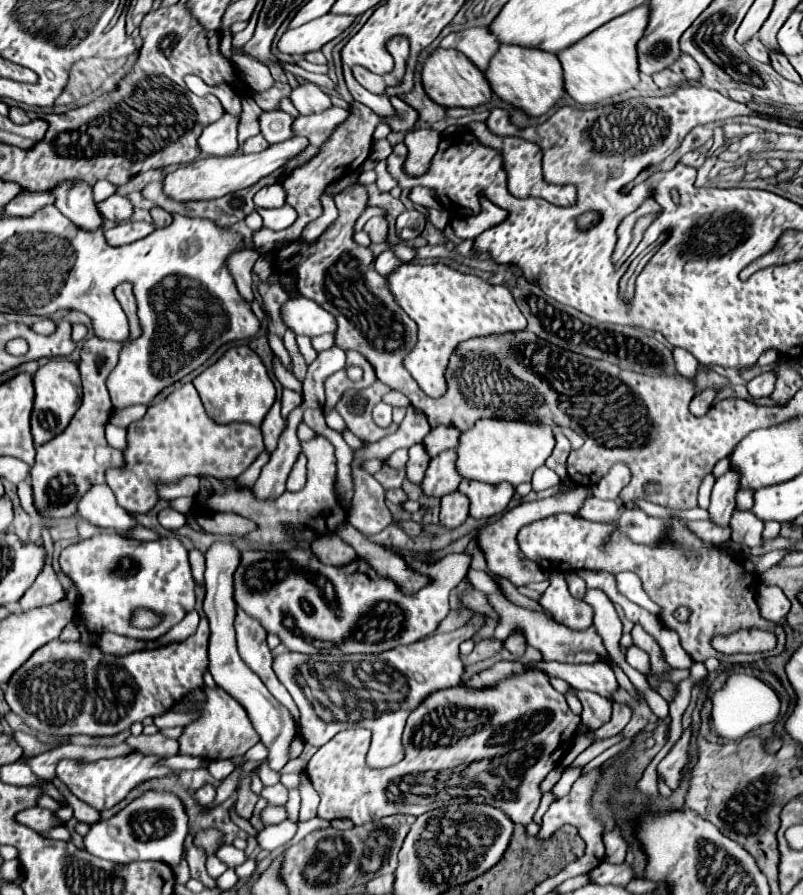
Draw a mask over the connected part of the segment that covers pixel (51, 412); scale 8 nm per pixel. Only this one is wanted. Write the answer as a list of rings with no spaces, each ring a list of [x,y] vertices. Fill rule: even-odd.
[[[49,360],[45,366],[41,366],[33,374],[33,386],[35,386],[35,404],[31,412],[31,434],[35,444],[45,444],[53,436],[61,434],[69,420],[73,418],[75,410],[79,408],[81,398],[81,378],[77,364],[69,360]]]

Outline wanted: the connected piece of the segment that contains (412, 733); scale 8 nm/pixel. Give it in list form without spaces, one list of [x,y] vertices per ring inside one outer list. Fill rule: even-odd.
[[[541,672],[503,680],[485,692],[471,692],[461,686],[433,692],[407,718],[403,732],[407,754],[401,764],[381,770],[369,768],[365,754],[371,732],[365,728],[349,734],[347,730],[339,732],[313,754],[307,774],[321,798],[317,816],[323,820],[351,818],[359,826],[399,812],[421,816],[451,804],[477,802],[503,810],[513,824],[527,826],[541,800],[539,782],[571,746],[579,720],[569,710],[565,696]],[[497,760],[499,766],[495,766]],[[485,762],[493,764],[491,772],[481,766]],[[443,770],[461,770],[459,786],[441,784],[437,774]],[[499,770],[505,772],[503,778],[497,776]]]

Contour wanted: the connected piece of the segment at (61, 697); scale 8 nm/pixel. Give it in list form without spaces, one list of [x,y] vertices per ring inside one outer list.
[[[201,616],[197,632],[187,640],[125,656],[103,654],[97,646],[79,642],[53,640],[33,652],[11,676],[5,700],[29,728],[49,736],[115,736],[147,716],[171,710],[191,688],[203,686],[203,674],[209,666],[207,644],[209,622],[205,616]]]

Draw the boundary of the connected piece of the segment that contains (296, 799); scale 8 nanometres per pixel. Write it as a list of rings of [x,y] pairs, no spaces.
[[[289,789],[288,796],[288,802],[285,805],[288,812],[288,819],[293,822],[298,822],[299,810],[301,805],[299,789]]]

